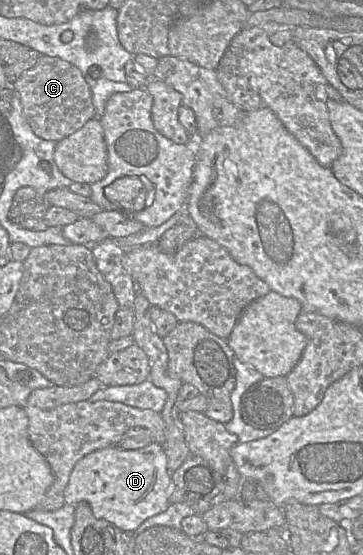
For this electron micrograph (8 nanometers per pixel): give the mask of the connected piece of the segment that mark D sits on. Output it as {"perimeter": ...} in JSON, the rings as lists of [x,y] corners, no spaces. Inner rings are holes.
{"perimeter":[[[153,442],[136,450],[111,446],[85,455],[71,471],[64,501],[69,505],[86,501],[96,518],[132,533],[147,518],[168,509],[171,491],[172,478],[167,468],[167,455],[161,444]]]}

